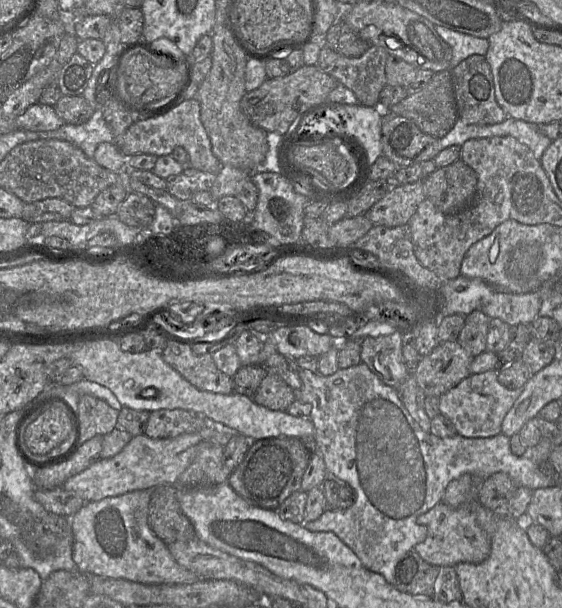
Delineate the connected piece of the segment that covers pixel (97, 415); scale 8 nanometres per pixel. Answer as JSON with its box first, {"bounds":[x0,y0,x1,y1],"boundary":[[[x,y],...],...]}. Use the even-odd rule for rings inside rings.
{"bounds":[77,395,120,444],"boundary":[[[91,395],[79,397],[77,421],[79,444],[97,436],[105,436],[117,427],[120,410],[112,408],[106,401]]]}

